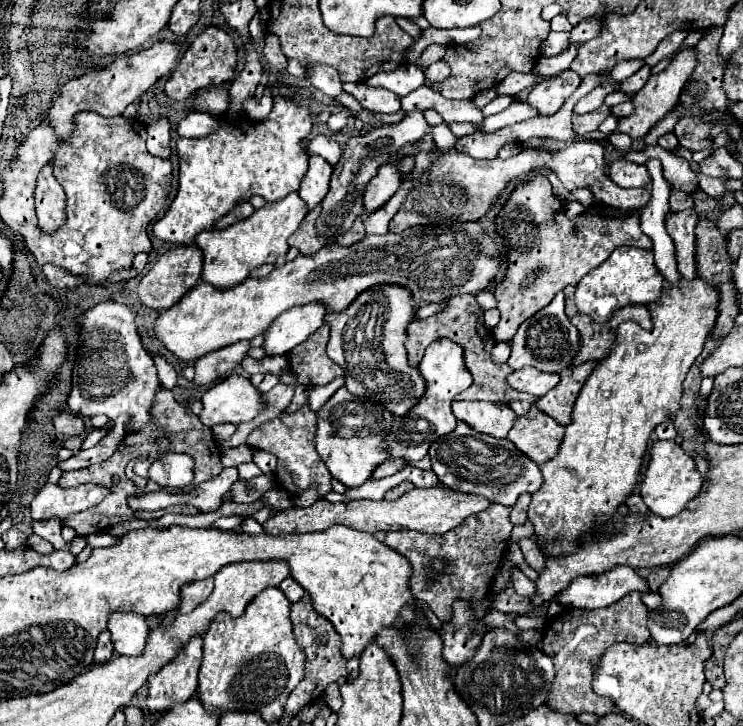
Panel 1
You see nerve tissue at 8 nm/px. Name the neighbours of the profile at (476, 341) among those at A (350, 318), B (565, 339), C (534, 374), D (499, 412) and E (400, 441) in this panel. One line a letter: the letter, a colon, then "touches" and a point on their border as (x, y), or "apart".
A: touches (405, 346)
B: touches (510, 365)
C: touches (516, 389)
D: touches (489, 401)
E: touches (462, 354)

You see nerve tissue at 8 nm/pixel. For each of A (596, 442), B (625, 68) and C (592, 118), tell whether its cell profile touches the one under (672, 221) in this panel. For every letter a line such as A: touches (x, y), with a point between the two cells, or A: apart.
A: touches (687, 278)
B: apart
C: apart

